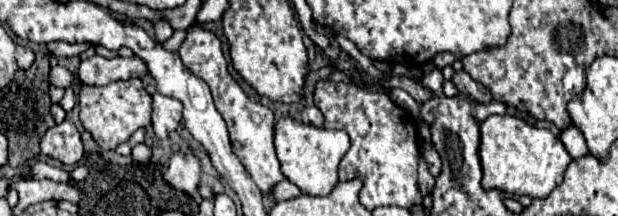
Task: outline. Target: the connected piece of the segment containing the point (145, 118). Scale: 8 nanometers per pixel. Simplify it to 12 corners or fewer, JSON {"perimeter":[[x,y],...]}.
{"perimeter":[[140,78],[82,84],[82,126],[116,150],[151,124]]}

